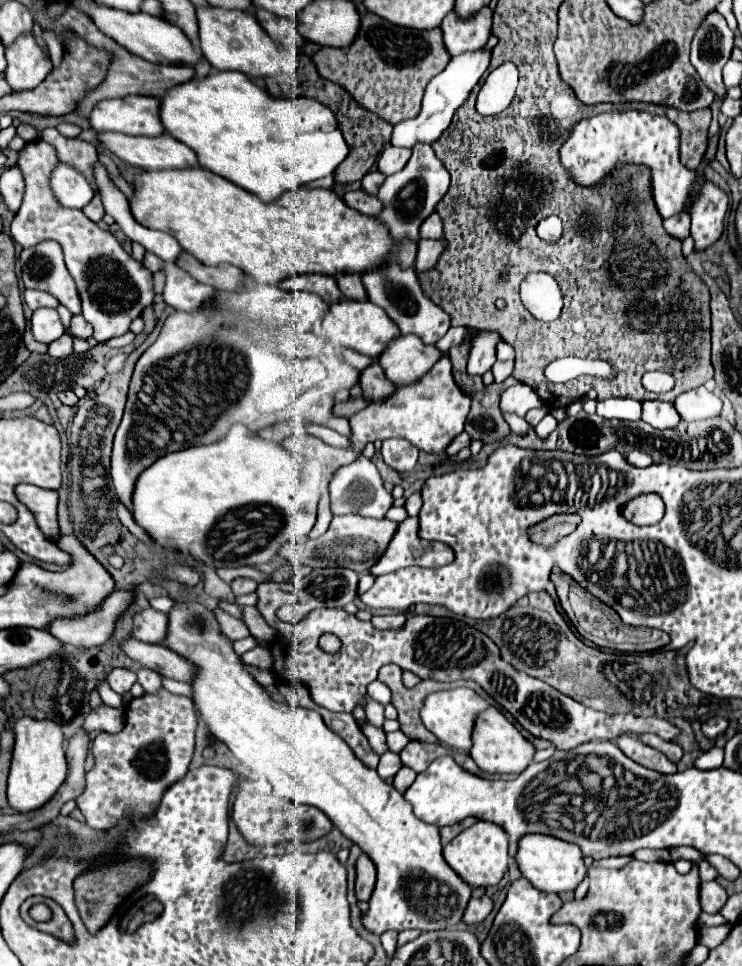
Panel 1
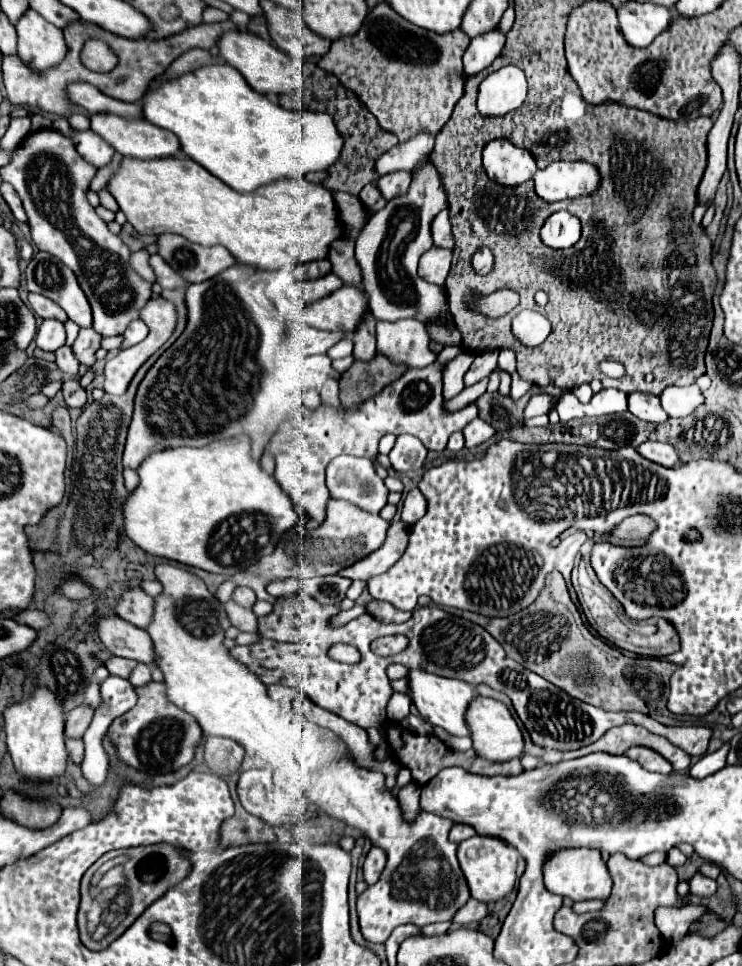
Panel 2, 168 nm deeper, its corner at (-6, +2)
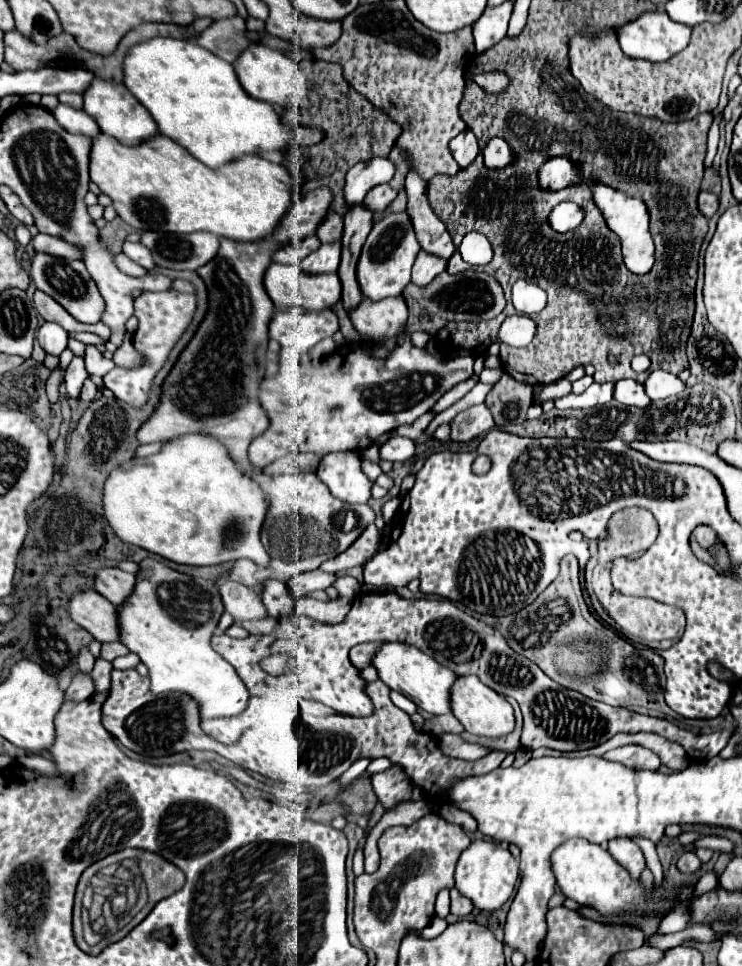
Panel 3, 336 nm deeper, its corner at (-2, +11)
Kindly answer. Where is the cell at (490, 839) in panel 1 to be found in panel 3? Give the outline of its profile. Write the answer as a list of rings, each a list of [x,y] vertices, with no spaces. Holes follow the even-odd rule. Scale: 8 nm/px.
[[[489,839],[471,841],[469,849],[465,849],[461,853],[459,863],[457,863],[457,871],[455,871],[457,889],[465,897],[473,899],[475,907],[485,909],[485,911],[499,909],[511,897],[515,883],[517,883],[517,877],[519,877],[519,863],[511,855],[507,845],[497,843],[497,841],[489,841]]]

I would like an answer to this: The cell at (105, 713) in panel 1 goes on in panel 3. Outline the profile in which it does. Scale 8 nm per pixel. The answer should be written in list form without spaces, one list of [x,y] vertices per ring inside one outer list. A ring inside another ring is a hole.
[[[81,649],[77,661],[79,661],[79,671],[85,673],[85,675],[89,675],[91,669],[93,669],[93,663],[95,663],[95,657],[89,653],[89,649]]]

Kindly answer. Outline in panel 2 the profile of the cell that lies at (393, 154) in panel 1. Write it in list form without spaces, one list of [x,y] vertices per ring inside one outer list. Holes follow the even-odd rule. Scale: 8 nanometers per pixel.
[[[391,172],[377,182],[377,190],[381,190],[381,196],[385,200],[393,200],[405,194],[405,190],[409,190],[409,184],[411,184],[409,176],[411,172]]]

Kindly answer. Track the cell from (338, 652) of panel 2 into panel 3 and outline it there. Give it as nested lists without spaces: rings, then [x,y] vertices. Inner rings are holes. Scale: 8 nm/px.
[[[381,641],[355,645],[355,647],[349,651],[349,659],[351,659],[351,663],[353,663],[357,669],[365,669],[365,667],[369,667],[371,661],[373,661],[373,655],[377,653],[377,649],[379,649],[381,645],[383,645]]]

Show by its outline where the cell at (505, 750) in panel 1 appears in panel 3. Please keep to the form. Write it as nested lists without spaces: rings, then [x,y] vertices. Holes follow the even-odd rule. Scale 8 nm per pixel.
[[[465,675],[457,677],[457,685],[453,685],[453,705],[451,705],[453,715],[461,721],[465,731],[479,735],[479,737],[489,737],[497,739],[515,729],[515,717],[513,717],[513,707],[507,703],[505,697],[495,693],[491,687],[483,685],[475,675]]]

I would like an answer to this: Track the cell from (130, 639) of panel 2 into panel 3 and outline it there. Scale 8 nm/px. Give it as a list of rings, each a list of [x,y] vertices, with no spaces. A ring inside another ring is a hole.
[[[81,591],[71,597],[69,613],[83,629],[87,629],[97,641],[111,643],[121,641],[119,611],[115,605],[105,601],[97,591]]]

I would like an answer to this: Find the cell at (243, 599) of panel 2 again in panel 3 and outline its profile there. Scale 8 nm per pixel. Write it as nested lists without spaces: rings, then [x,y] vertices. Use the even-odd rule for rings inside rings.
[[[225,581],[219,585],[219,593],[223,597],[225,611],[235,617],[235,621],[243,619],[259,619],[265,617],[265,605],[261,597],[251,591],[249,587],[237,583],[237,581]]]

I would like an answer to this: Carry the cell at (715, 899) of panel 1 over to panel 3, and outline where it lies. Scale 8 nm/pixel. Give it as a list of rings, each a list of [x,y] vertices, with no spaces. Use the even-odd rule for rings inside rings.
[[[683,851],[677,859],[677,869],[681,873],[695,873],[699,867],[701,867],[701,861],[693,851]]]

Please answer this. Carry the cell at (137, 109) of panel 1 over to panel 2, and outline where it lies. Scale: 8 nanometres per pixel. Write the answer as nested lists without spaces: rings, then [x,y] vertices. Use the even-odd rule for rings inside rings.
[[[73,82],[69,84],[69,88],[65,88],[67,98],[77,104],[83,106],[89,114],[97,114],[97,112],[113,112],[125,118],[139,118],[143,116],[141,112],[141,104],[127,104],[115,98],[109,98],[105,94],[101,94],[101,90],[97,90],[95,86],[89,86],[87,82]]]

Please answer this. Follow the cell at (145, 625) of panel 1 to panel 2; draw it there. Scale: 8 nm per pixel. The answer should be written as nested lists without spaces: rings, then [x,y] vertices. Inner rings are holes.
[[[127,588],[123,590],[115,612],[137,628],[145,628],[153,616],[153,598],[145,594],[143,588]]]

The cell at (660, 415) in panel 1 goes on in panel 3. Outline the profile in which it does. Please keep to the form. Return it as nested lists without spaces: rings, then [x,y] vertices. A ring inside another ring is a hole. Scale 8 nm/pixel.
[[[621,379],[615,383],[615,399],[623,405],[633,405],[639,409],[647,409],[651,405],[651,399],[645,395],[645,387],[633,379]]]

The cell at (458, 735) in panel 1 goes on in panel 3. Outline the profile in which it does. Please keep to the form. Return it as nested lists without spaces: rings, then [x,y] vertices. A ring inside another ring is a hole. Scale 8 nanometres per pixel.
[[[383,643],[379,653],[375,653],[373,657],[373,665],[379,671],[381,681],[385,681],[393,691],[409,697],[419,709],[431,715],[451,713],[451,687],[457,681],[457,675],[419,649],[405,643]]]

